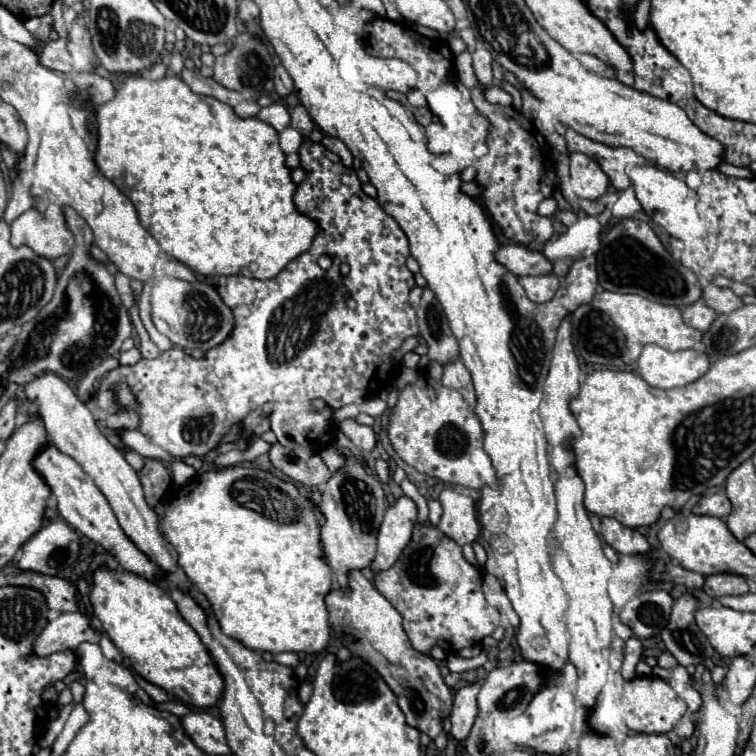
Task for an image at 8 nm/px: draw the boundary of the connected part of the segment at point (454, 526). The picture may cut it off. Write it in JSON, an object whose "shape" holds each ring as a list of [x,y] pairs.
{"shape":[[[444,489],[440,493],[440,503],[444,507],[444,515],[438,523],[438,529],[444,531],[444,535],[454,539],[458,545],[474,543],[481,531],[474,499],[456,493],[454,489]]]}

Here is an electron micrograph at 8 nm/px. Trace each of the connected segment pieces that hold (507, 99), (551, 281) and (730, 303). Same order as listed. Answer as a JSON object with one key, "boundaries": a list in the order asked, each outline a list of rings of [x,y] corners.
{"boundaries":[[[[496,85],[496,89],[486,89],[486,91],[484,91],[484,95],[486,95],[486,99],[488,99],[490,103],[512,105],[512,97],[510,97],[502,87],[498,87],[498,85]]],[[[536,275],[536,277],[520,277],[520,285],[524,287],[526,295],[534,303],[546,303],[554,297],[560,281],[556,275]]],[[[708,283],[704,289],[702,289],[702,301],[712,307],[716,313],[732,313],[734,309],[742,307],[742,299],[738,295],[734,295],[730,289],[722,289],[722,287],[716,287],[712,283]]]]}

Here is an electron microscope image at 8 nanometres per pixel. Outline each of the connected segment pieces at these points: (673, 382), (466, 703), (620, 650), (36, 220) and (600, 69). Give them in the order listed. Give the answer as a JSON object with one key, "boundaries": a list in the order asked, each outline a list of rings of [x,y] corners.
{"boundaries":[[[[644,345],[638,373],[652,387],[674,389],[700,379],[708,371],[708,365],[708,355],[696,349],[672,353],[658,345]]],[[[472,683],[460,687],[454,695],[454,707],[450,713],[450,723],[452,723],[450,735],[456,741],[464,741],[474,725],[474,719],[478,715],[478,703],[476,703],[478,691],[480,691],[480,683]]],[[[614,639],[612,641],[612,653],[610,653],[610,667],[614,671],[620,671],[622,667],[622,659],[624,659],[624,641],[622,639]]],[[[48,203],[46,211],[28,209],[12,221],[12,239],[14,247],[28,245],[36,255],[46,259],[56,259],[74,249],[74,235],[66,227],[64,211],[56,203]]],[[[578,55],[578,59],[592,73],[602,75],[602,77],[614,77],[614,69],[610,65],[606,65],[606,63],[602,63],[598,57],[594,57],[594,55]]]]}

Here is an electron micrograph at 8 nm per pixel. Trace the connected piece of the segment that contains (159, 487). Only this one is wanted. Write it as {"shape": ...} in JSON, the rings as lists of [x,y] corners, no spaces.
{"shape":[[[146,459],[146,465],[138,473],[138,477],[140,477],[140,483],[144,487],[146,503],[150,507],[154,507],[162,499],[162,495],[166,493],[166,489],[170,487],[170,481],[172,481],[168,469],[158,459]]]}

